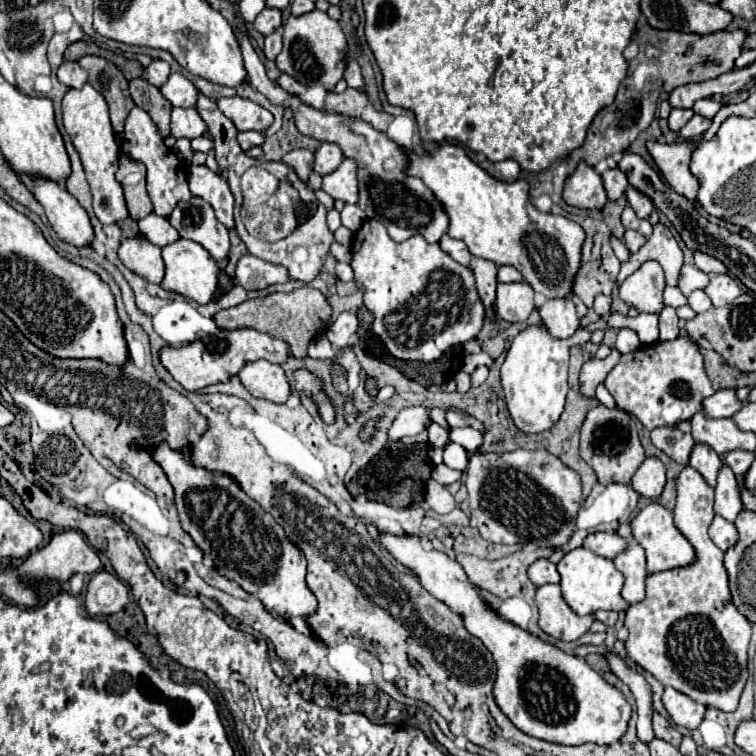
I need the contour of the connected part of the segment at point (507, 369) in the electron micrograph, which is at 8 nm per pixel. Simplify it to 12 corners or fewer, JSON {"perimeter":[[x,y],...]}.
{"perimeter":[[542,326],[514,338],[500,374],[518,430],[558,422],[568,350],[592,332],[556,340]]}

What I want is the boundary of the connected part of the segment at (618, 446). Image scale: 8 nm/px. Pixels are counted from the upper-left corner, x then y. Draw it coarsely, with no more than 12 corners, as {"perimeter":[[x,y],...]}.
{"perimeter":[[602,404],[580,428],[600,484],[630,484],[646,458],[632,416]]}

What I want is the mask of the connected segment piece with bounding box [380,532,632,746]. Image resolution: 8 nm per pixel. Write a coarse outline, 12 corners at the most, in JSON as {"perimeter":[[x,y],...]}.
{"perimeter":[[418,536],[380,542],[496,662],[518,730],[612,744],[632,712],[584,658],[500,618]]}

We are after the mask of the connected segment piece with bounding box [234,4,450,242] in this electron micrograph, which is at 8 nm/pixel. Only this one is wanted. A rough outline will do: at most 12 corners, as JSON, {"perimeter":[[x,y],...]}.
{"perimeter":[[234,4],[248,82],[302,134],[356,162],[358,206],[398,242],[448,232],[408,152],[360,118],[312,108],[266,76]]}

